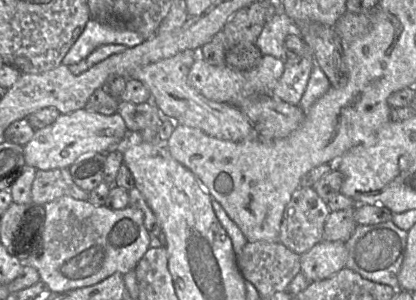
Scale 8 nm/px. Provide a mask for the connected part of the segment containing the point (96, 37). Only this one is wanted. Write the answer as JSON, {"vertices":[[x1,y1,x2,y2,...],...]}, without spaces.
{"vertices":[[90,18,61,64,71,66,81,60,85,60,89,54,102,45,122,44,127,48,131,48,144,41,143,37,132,29,111,27,110,24]]}

